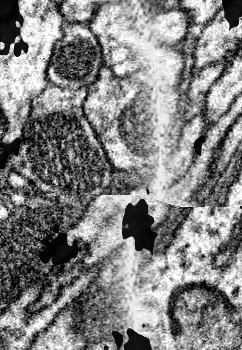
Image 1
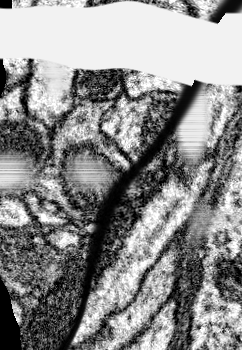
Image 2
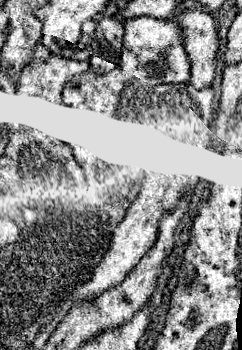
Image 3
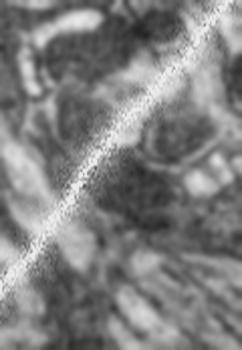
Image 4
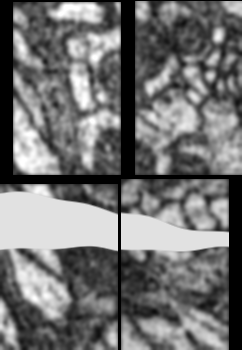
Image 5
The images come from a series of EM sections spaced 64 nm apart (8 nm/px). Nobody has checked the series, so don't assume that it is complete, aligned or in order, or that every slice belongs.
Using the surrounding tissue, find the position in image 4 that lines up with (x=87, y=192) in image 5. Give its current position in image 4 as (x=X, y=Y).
(x=71, y=156)

